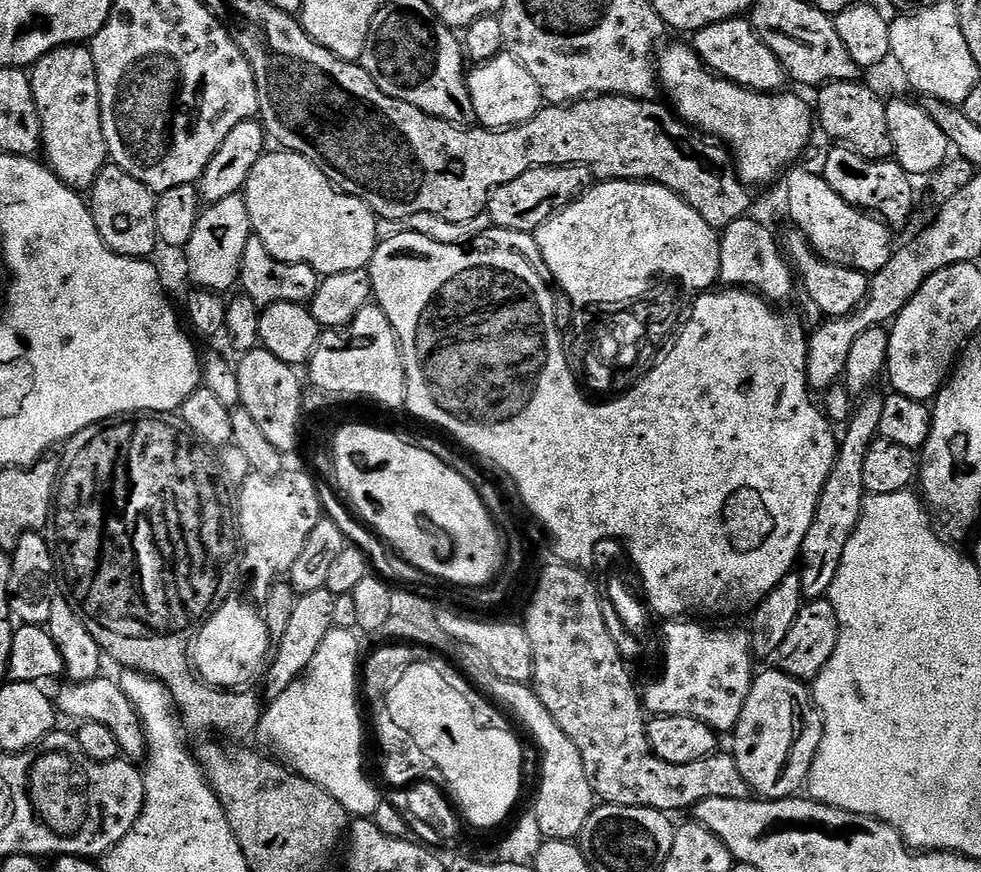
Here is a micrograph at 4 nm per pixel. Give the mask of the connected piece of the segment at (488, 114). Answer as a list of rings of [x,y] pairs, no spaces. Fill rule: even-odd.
[[[499,54],[492,60],[477,63],[472,69],[466,76],[468,94],[476,111],[476,120],[483,127],[493,130],[514,128],[540,113],[542,97],[538,82],[530,78],[526,66],[522,66],[514,57]]]

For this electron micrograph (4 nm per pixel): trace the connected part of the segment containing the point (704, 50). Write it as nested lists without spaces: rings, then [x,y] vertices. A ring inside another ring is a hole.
[[[733,18],[714,22],[694,33],[690,47],[709,72],[738,85],[739,88],[748,88],[751,92],[775,94],[785,87],[784,67],[778,62],[770,46],[762,42],[762,38],[754,30],[751,19]]]

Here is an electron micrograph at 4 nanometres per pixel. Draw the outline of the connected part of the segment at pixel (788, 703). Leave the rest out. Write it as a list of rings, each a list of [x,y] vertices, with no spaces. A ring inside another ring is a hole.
[[[773,670],[773,672],[764,672],[761,674],[761,676],[759,673],[759,675],[757,675],[752,681],[752,689],[746,698],[746,706],[742,706],[742,714],[738,718],[738,722],[736,723],[734,729],[734,737],[736,736],[736,741],[733,742],[732,748],[730,748],[730,754],[738,762],[738,770],[742,770],[742,778],[746,778],[749,789],[751,789],[751,791],[755,793],[757,797],[766,800],[787,800],[789,798],[795,797],[797,793],[799,793],[796,792],[799,790],[799,788],[801,791],[801,789],[805,787],[808,778],[808,771],[814,762],[818,746],[822,742],[823,733],[824,718],[820,715],[820,709],[816,707],[809,685],[805,683],[805,681],[795,680],[793,676],[788,676],[779,670]]]

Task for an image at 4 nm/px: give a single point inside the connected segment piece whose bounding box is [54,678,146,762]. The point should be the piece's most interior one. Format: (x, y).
(102, 702)

